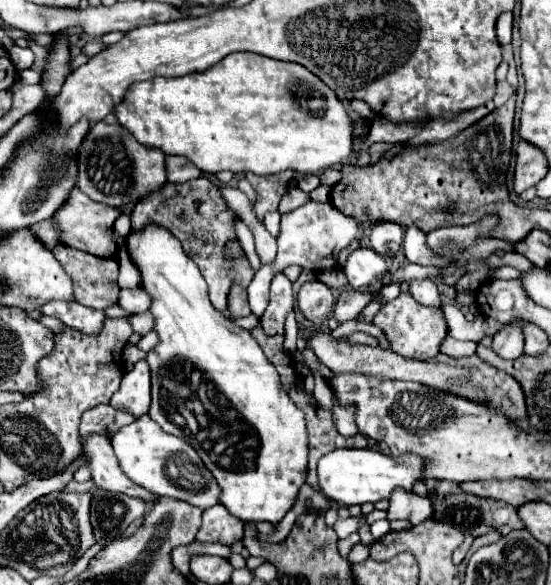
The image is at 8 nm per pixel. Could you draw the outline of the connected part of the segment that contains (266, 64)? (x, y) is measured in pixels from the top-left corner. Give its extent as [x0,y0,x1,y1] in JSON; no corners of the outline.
[116,53,354,175]

